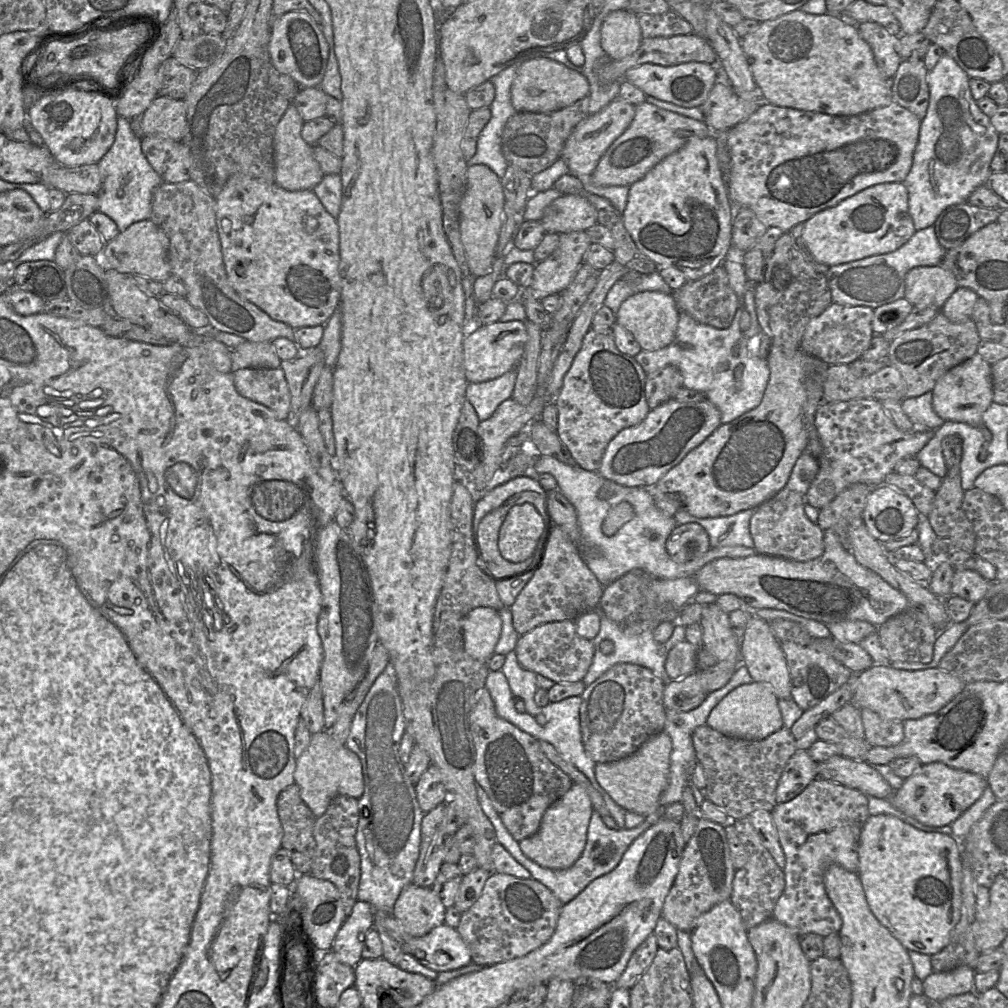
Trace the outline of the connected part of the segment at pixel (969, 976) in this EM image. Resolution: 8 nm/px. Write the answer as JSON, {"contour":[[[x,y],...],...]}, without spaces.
{"contour":[[[960,966],[946,972],[932,972],[922,981],[923,994],[941,1002],[948,997],[974,991],[976,971],[969,966]]]}

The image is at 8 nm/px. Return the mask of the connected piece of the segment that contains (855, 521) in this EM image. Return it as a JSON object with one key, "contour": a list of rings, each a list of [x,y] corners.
{"contour":[[[855,483],[842,491],[819,511],[817,525],[823,530],[833,530],[842,546],[851,552],[849,534],[863,521],[863,512],[872,487]]]}

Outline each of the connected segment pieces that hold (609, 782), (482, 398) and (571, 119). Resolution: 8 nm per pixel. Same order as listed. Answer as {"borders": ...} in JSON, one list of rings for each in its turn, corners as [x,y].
{"borders":[[[[660,731],[649,737],[632,755],[610,763],[598,763],[595,777],[613,801],[627,812],[657,817],[661,810],[660,797],[667,786],[672,752],[671,737]]],[[[516,368],[482,383],[468,383],[466,400],[474,407],[480,422],[489,419],[498,406],[512,397]]],[[[589,94],[574,104],[548,113],[516,112],[502,132],[502,152],[509,165],[533,176],[551,167],[560,158],[567,138],[576,125],[588,115]]]]}

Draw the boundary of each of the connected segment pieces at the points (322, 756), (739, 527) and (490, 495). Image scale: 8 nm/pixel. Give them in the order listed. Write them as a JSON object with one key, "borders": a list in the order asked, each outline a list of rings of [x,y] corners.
{"borders":[[[[327,730],[311,734],[310,743],[296,759],[294,782],[299,786],[300,798],[313,816],[322,816],[331,800],[337,795],[360,798],[364,791],[362,765],[357,754],[345,744],[337,742]]],[[[680,509],[674,515],[678,526],[697,523],[708,534],[710,548],[726,546],[744,546],[754,548],[750,535],[750,520],[755,509],[747,509],[730,516],[714,518],[696,518],[687,511]]],[[[518,476],[507,482],[495,482],[485,492],[476,495],[473,513],[473,543],[479,565],[485,565],[477,540],[477,531],[481,520],[486,514],[502,505],[504,501],[523,491],[534,491],[543,496],[548,496],[548,491],[531,476]]]]}

